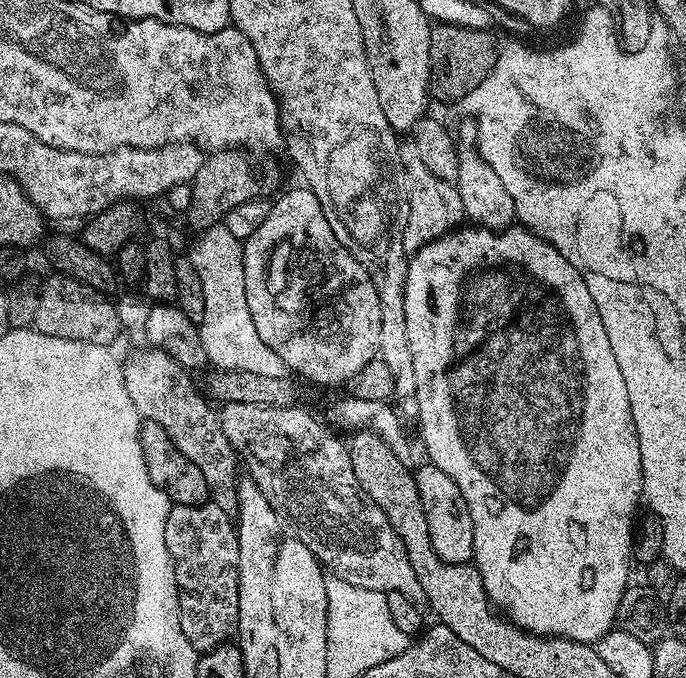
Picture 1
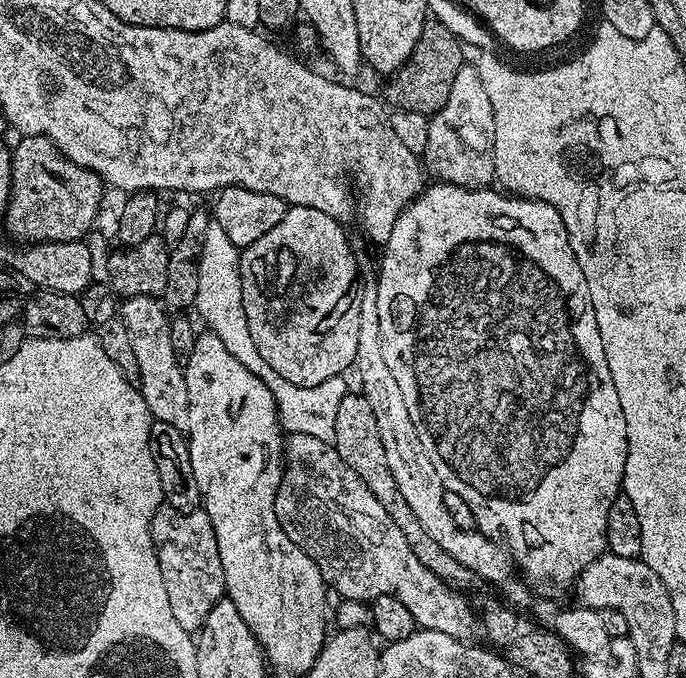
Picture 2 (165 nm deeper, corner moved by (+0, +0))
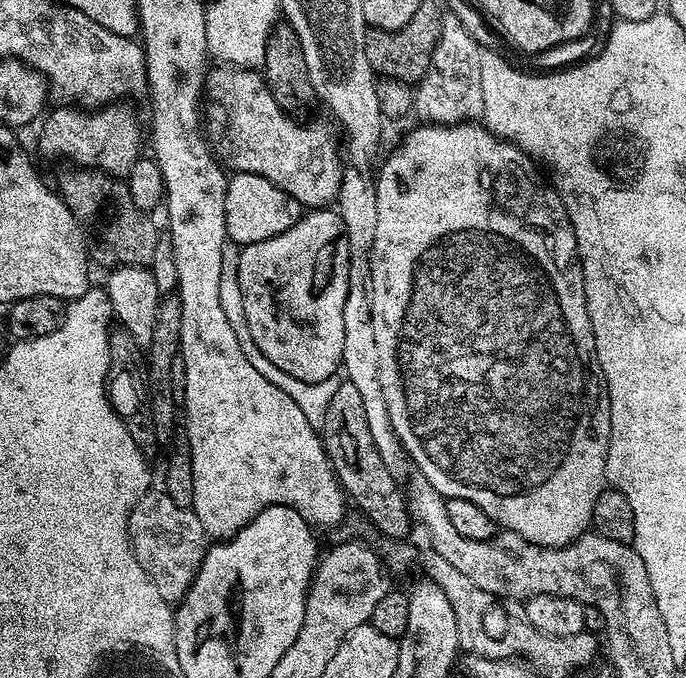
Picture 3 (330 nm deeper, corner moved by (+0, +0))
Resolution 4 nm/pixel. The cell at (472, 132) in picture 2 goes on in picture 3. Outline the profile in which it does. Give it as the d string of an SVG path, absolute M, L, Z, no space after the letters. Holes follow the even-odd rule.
M444 17L440 41L434 46L430 66L414 88L414 112L430 124L467 124L484 115L482 102L481 47L459 24L458 18Z

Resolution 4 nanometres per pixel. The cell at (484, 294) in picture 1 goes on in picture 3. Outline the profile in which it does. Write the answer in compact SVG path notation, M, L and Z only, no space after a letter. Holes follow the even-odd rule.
M469 122L469 123L467 123L467 124L430 124L430 123L425 123L425 124L424 124L424 125L423 125L423 126L420 126L420 127L424 127L424 128L416 128L416 129L414 129L414 130L413 130L413 132L412 132L412 133L410 133L410 134L409 134L409 136L408 136L408 137L406 137L406 138L405 138L405 140L404 140L404 145L402 145L402 146L401 146L401 148L396 148L396 149L394 149L394 150L393 150L393 152L392 152L392 153L390 153L390 154L389 154L389 156L388 156L388 157L386 157L386 158L385 158L385 160L384 160L384 165L382 165L382 166L381 166L381 168L380 168L380 173L378 173L378 174L377 174L377 173L375 173L375 176L374 176L374 183L375 183L375 186L376 186L376 197L377 197L377 198L378 198L378 230L377 230L377 231L376 231L376 233L374 233L374 246L373 246L373 247L372 247L372 321L373 321L373 322L374 322L374 343L375 343L375 344L377 344L377 345L378 345L378 378L379 378L379 379L380 379L380 380L381 380L381 381L382 381L382 394L383 394L383 395L384 395L384 396L385 396L385 398L386 398L386 410L390 410L390 422L391 422L391 423L392 423L392 425L393 425L393 426L394 426L394 430L395 430L395 431L396 431L396 436L397 436L397 437L398 437L398 438L399 438L399 440L400 440L400 445L401 445L401 447L402 447L402 448L403 448L403 449L404 449L404 451L405 451L405 453L406 453L406 456L407 456L407 459L408 459L408 460L409 460L409 461L411 461L411 463L412 463L412 460L413 460L413 462L414 462L414 463L416 463L416 465L414 465L414 468L415 468L415 471L418 471L418 472L420 472L420 473L421 473L421 474L422 474L422 475L424 475L424 476L425 476L425 478L427 478L427 480L428 480L428 481L429 481L429 482L430 482L430 486L434 486L434 490L438 490L438 491L439 491L439 492L440 492L440 494L441 494L441 496L443 496L443 497L445 497L445 498L447 498L447 499L448 499L448 500L465 500L465 501L466 501L466 502L474 502L474 506L478 506L478 510L482 510L482 511L483 511L483 512L484 512L484 513L485 513L485 514L487 514L487 515L488 515L488 517L489 517L489 518L490 518L490 519L492 519L492 521L493 521L493 522L495 522L495 524L497 524L497 525L498 525L498 526L499 526L499 527L500 527L500 528L501 528L501 529L503 529L503 531L506 531L506 532L513 532L513 533L514 533L514 534L518 534L518 535L519 535L519 536L521 536L521 537L522 537L522 538L526 538L526 542L534 542L534 543L535 543L535 544L536 544L536 545L537 545L537 546L538 546L538 547L539 547L539 548L561 548L561 547L562 547L562 546L566 546L566 545L567 545L567 544L569 544L569 543L570 543L570 542L574 542L574 541L575 541L575 540L576 540L576 539L578 539L578 537L579 537L579 536L583 536L583 535L585 535L585 533L587 533L587 532L588 532L588 531L589 531L589 528L590 528L590 525L591 525L591 523L592 523L592 515L593 515L593 514L594 514L594 502L598 502L598 498L599 498L599 497L600 497L600 496L601 496L601 495L602 495L602 494L603 494L603 492L604 492L604 491L606 491L606 454L607 454L607 453L608 453L608 439L609 439L609 438L610 438L610 398L609 398L609 397L608 397L608 387L607 387L607 386L605 386L605 385L604 385L604 378L603 378L603 376L601 376L601 375L600 375L600 373L599 373L599 371L597 371L597 369L596 369L596 368L595 368L595 367L594 367L594 365L595 365L595 363L596 363L596 347L595 347L595 346L594 346L594 330L593 330L593 329L592 329L592 327L591 327L591 326L590 326L590 314L589 314L589 313L588 313L588 307L587 307L587 306L586 306L586 290L585 290L585 289L584 289L584 266L583 266L583 264L581 264L581 263L580 263L580 258L579 258L579 256L577 256L577 254L576 254L576 239L575 239L575 238L574 238L574 226L573 226L573 225L572 225L572 223L571 223L571 222L570 222L570 218L569 218L569 217L568 217L568 215L567 215L567 214L566 214L566 206L565 206L565 205L564 205L564 203L563 203L563 202L562 202L562 198L561 198L561 197L560 197L560 196L559 196L559 194L557 194L557 193L556 193L556 190L555 190L555 188L553 188L553 187L552 187L552 185L551 185L551 183L549 183L549 181L548 181L548 180L547 180L547 179L546 179L546 176L545 176L545 173L544 173L544 172L543 172L543 171L541 171L541 169L540 169L540 168L539 168L539 167L538 167L538 165L537 165L537 163L536 163L536 161L534 161L534 160L531 160L531 159L530 159L530 157L529 157L529 156L528 156L528 155L526 155L526 153L524 153L524 151L522 151L522 149L520 149L520 148L518 148L518 147L516 147L516 145L515 145L515 144L512 144L512 143L511 143L511 142L510 142L510 141L508 141L508 140L500 140L500 139L498 139L498 138L497 138L497 137L496 137L496 136L495 136L495 135L494 135L494 134L493 134L493 133L492 133L492 132L489 132L489 131L488 131L488 129L487 129L487 128L485 128L485 127L483 127L483 126L481 126L481 125L480 125L480 124L479 124L479 123L476 123L476 122Z

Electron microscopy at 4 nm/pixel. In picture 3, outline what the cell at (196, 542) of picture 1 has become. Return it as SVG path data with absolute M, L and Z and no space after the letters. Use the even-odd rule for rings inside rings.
M149 490L132 507L128 519L128 543L138 566L146 570L158 594L162 594L167 604L176 606L190 590L202 566L210 537L202 530L202 522L198 522L191 508L178 506L178 502L170 499L163 490Z

